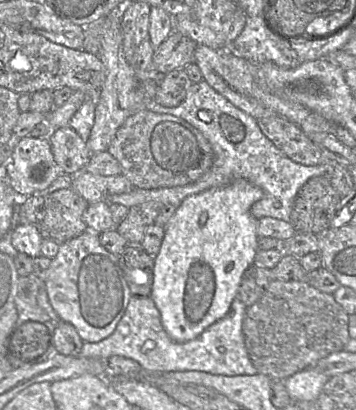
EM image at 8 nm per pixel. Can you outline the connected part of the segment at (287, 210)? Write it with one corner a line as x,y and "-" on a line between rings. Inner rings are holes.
204,79
189,87
180,105
164,107
151,100
146,104
146,109
179,117
199,130
212,147
212,166
205,175
188,185
156,189
133,188
130,192
112,196
108,200
109,203
121,204
128,209
148,201
159,201
178,207
190,195
228,185
236,179
244,179
263,191
263,197
250,209
254,218
272,217
289,222
298,190
310,178
326,174
325,165
306,166
290,159
262,133
255,118
235,107
-
199,109
209,114
209,122
205,123
199,119
197,114

